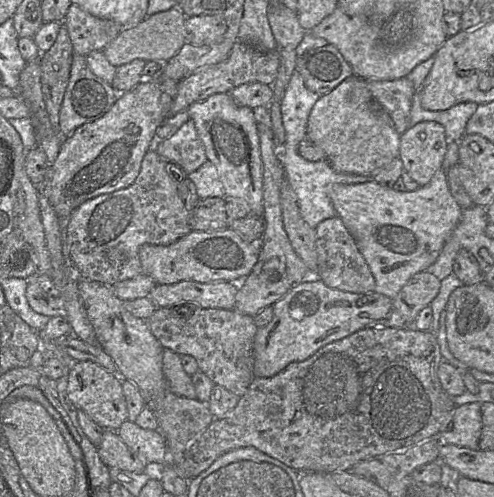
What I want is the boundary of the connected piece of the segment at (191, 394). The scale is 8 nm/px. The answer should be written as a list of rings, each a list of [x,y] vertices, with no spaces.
[[[164,349],[162,370],[167,381],[168,391],[177,396],[188,399],[196,399],[196,392],[191,376],[184,371],[180,355],[169,349]]]

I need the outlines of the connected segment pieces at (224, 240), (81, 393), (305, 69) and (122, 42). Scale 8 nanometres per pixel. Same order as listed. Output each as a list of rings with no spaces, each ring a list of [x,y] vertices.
[[[230,228],[216,231],[190,231],[168,246],[144,244],[139,249],[142,274],[151,277],[156,284],[175,284],[181,281],[199,283],[240,283],[256,265],[260,242],[245,241]]]
[[[74,362],[67,374],[66,394],[69,401],[97,425],[106,431],[117,431],[128,415],[121,381],[118,374],[110,374],[95,363]]]
[[[332,44],[308,50],[298,56],[298,71],[305,86],[320,96],[332,91],[342,81],[353,75],[353,69]]]
[[[179,6],[167,11],[147,16],[137,26],[124,28],[120,34],[109,43],[103,53],[109,63],[115,67],[128,64],[135,59],[158,61],[166,63],[185,45],[185,20],[186,16]]]

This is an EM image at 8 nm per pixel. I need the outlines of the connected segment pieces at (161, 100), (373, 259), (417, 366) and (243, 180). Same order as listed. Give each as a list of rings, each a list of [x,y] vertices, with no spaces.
[[[161,71],[156,78],[143,80],[132,90],[119,93],[116,101],[103,117],[81,125],[69,136],[64,137],[59,154],[55,162],[51,166],[49,165],[44,179],[44,194],[60,219],[68,218],[72,211],[85,201],[127,188],[135,181],[145,154],[156,143],[158,128],[169,116],[178,83],[165,79]]]
[[[439,168],[429,183],[414,191],[395,191],[374,180],[356,184],[334,184],[329,195],[337,216],[355,239],[375,279],[375,292],[394,299],[406,282],[437,259],[447,239],[458,225],[462,209],[450,193],[446,172]]]
[[[413,326],[363,328],[343,339],[323,346],[304,361],[290,363],[272,377],[254,377],[245,393],[239,396],[236,407],[224,417],[213,419],[212,423],[188,446],[180,462],[171,464],[179,477],[189,481],[205,471],[222,454],[239,448],[254,447],[300,473],[336,473],[348,471],[360,461],[381,458],[387,453],[402,451],[426,440],[437,438],[451,424],[456,408],[453,397],[445,392],[437,376],[437,369],[442,360],[436,336],[430,330],[420,331]]]
[[[218,93],[187,109],[204,144],[207,160],[217,169],[225,198],[244,200],[251,211],[263,216],[263,162],[256,110],[238,104],[229,93]]]

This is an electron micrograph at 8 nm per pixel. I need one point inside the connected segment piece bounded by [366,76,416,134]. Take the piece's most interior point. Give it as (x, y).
(394, 97)

